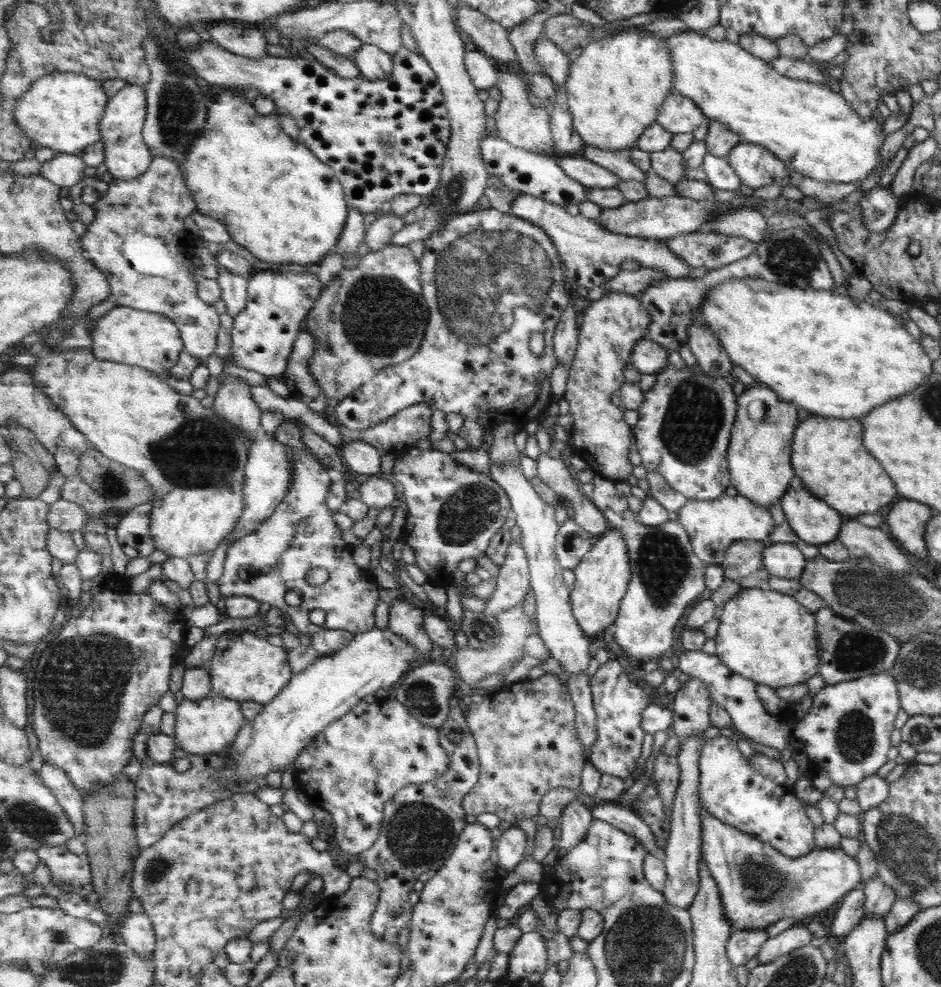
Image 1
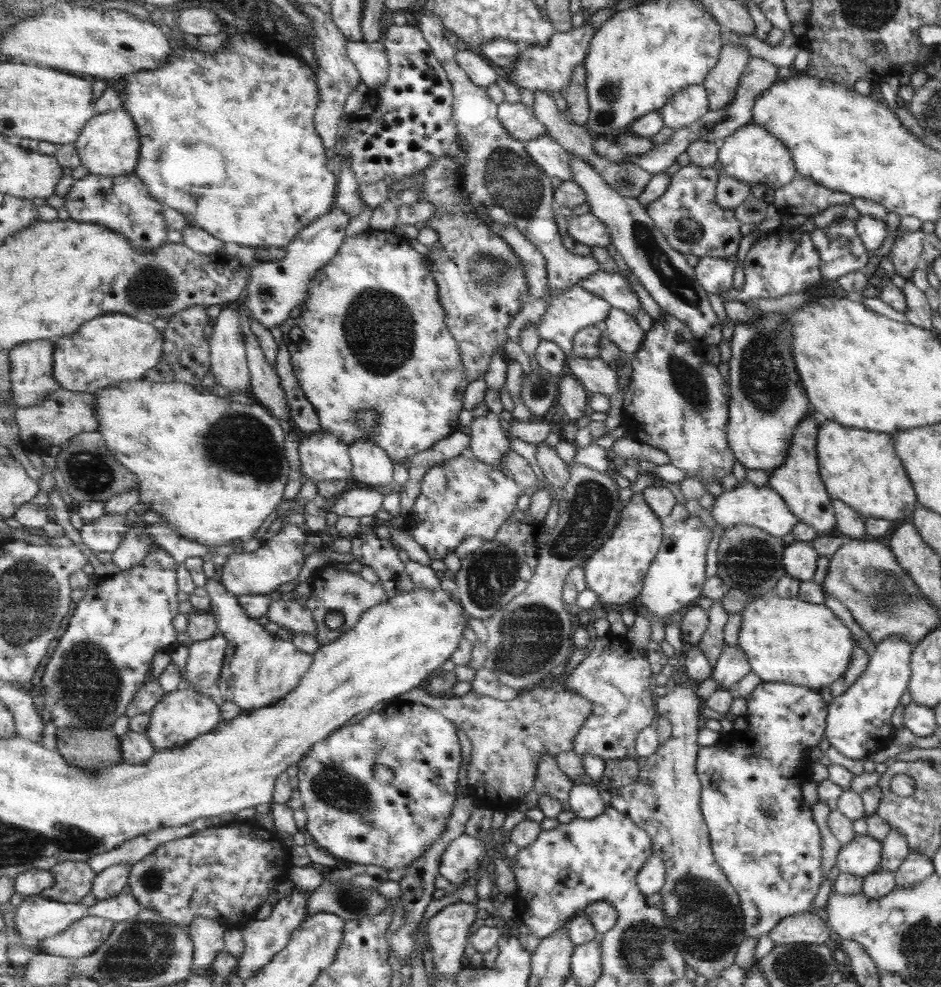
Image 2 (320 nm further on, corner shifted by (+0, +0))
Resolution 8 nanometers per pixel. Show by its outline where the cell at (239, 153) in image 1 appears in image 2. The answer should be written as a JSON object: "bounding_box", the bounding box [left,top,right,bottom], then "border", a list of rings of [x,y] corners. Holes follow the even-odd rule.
{"bounding_box":[123,32,338,252],"border":[[[231,32],[225,50],[218,52],[197,51],[186,45],[181,48],[175,47],[173,54],[169,56],[169,62],[165,66],[161,66],[159,70],[145,70],[145,72],[137,72],[137,74],[129,74],[124,77],[126,100],[123,106],[135,119],[140,131],[142,150],[135,174],[145,183],[145,186],[148,186],[153,198],[184,214],[189,224],[197,225],[227,244],[267,248],[273,252],[274,248],[279,246],[287,248],[309,223],[336,210],[335,192],[338,191],[338,183],[337,176],[327,168],[329,151],[318,130],[315,130],[315,122],[313,122],[315,110],[321,102],[316,72],[313,72],[313,68],[309,68],[307,63],[298,57],[285,58],[281,52],[273,50],[270,42],[271,38],[262,34]]]}

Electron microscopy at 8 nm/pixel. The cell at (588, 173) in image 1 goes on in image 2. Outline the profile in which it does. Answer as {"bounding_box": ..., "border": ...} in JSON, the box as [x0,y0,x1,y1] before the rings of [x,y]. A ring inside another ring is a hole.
{"bounding_box":[525,134,573,181],"border":[[[544,134],[525,143],[530,158],[549,177],[559,178],[561,181],[573,181],[573,163],[569,151],[561,146],[551,135]]]}

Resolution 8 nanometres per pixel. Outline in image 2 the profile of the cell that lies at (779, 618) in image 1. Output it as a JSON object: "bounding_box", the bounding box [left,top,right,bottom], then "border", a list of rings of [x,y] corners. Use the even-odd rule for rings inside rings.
{"bounding_box":[737,593,853,691],"border":[[[774,593],[756,597],[741,612],[737,648],[745,654],[751,672],[761,681],[803,686],[819,691],[841,678],[848,669],[853,639],[845,625],[824,605],[794,598],[780,598]]]}

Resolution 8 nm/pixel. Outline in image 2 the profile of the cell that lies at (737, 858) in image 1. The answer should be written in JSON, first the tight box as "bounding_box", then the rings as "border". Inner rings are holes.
{"bounding_box":[836,834,881,878],"border":[[[867,834],[854,837],[840,847],[836,864],[840,872],[863,878],[878,869],[881,845]]]}

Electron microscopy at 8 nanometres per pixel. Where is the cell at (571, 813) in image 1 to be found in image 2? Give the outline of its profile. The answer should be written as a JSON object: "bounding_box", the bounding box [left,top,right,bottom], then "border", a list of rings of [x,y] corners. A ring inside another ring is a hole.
{"bounding_box":[535,755,574,802],"border":[[[553,755],[542,756],[538,762],[535,786],[539,796],[551,796],[557,801],[569,802],[574,786],[574,780],[571,780],[569,775],[560,769],[557,759]]]}

